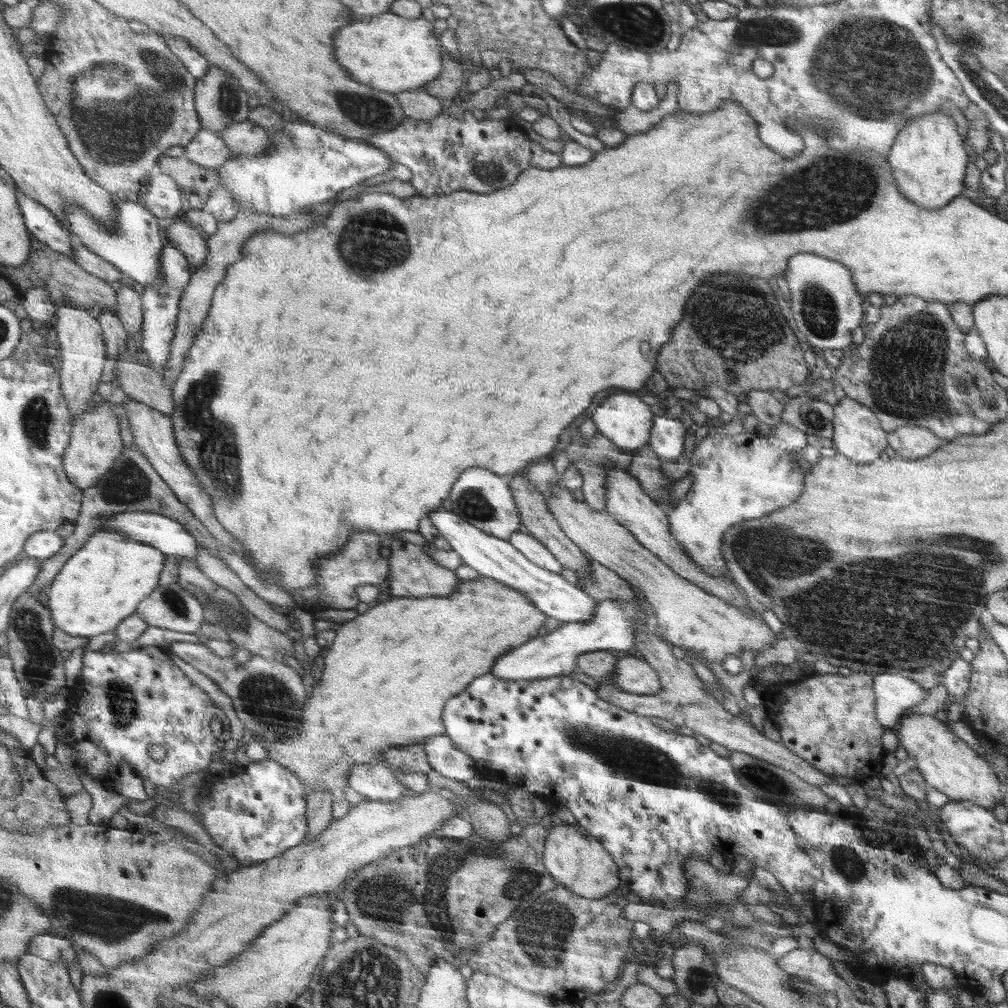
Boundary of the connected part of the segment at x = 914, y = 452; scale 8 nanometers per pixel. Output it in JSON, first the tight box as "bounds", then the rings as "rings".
{"bounds":[890,426,950,460],"rings":[[[898,426],[890,432],[890,442],[895,454],[908,460],[923,459],[930,456],[950,439],[936,436],[936,433],[924,426]]]}

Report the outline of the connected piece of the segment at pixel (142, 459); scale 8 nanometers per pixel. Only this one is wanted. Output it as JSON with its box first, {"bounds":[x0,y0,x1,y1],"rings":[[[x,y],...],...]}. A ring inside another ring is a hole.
{"bounds":[28,443,219,597],"rings":[[[133,443],[120,459],[116,461],[114,467],[104,478],[92,488],[85,490],[83,514],[76,522],[77,529],[74,535],[65,542],[64,548],[53,558],[43,560],[42,573],[39,580],[28,590],[28,594],[40,597],[42,589],[49,592],[54,580],[68,563],[94,536],[103,529],[108,518],[115,516],[116,513],[124,512],[158,512],[165,516],[178,520],[202,546],[219,556],[218,540],[211,534],[210,530],[197,518],[188,505],[182,502],[173,488],[162,478],[162,475],[154,468],[148,456]]]}

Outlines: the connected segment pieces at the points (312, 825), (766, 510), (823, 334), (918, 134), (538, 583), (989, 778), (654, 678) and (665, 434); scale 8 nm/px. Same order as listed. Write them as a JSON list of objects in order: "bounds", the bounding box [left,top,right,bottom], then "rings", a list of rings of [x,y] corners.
[{"bounds":[303,788,336,842],"rings":[[[320,788],[313,790],[310,795],[306,796],[309,830],[303,842],[308,842],[308,840],[314,842],[334,822],[332,817],[332,803],[335,797],[336,795],[323,792]]]},{"bounds":[668,421,808,584],"rings":[[[783,421],[770,425],[766,435],[761,435],[758,430],[743,430],[742,434],[734,435],[718,431],[706,435],[696,444],[689,460],[692,464],[690,476],[694,480],[692,488],[678,506],[669,510],[668,517],[675,540],[704,573],[735,584],[720,548],[724,532],[734,524],[760,518],[778,510],[776,506],[790,506],[798,500],[806,476],[806,468],[798,464],[798,458],[802,458],[802,450],[808,445],[804,431]]]},{"bounds":[784,252,864,351],"rings":[[[800,252],[796,256],[790,258],[792,264],[788,264],[788,272],[784,274],[788,288],[790,288],[790,310],[792,310],[792,318],[798,324],[796,328],[800,334],[804,334],[804,338],[808,340],[812,349],[815,351],[823,351],[830,349],[843,349],[852,344],[852,334],[858,326],[862,326],[864,317],[864,308],[862,308],[862,296],[856,288],[855,282],[852,282],[852,274],[850,268],[842,266],[840,261],[828,260],[828,257],[818,256],[811,252]]]},{"bounds":[888,112,968,210],"rings":[[[942,112],[920,115],[911,120],[899,132],[888,160],[900,192],[920,208],[936,210],[946,207],[964,188],[962,180],[967,172],[968,154],[962,146],[960,132],[956,132],[956,122]]]},{"bounds":[428,507,597,625],"rings":[[[448,507],[432,512],[428,519],[437,527],[439,536],[450,544],[452,551],[460,556],[464,564],[478,571],[481,576],[530,597],[536,608],[547,614],[551,625],[588,621],[596,614],[597,601],[590,594],[570,584],[560,574],[532,563],[508,541],[482,532],[470,522],[464,521],[462,517],[456,516],[456,513],[452,513]]]},{"bounds":[896,714,1002,809],"rings":[[[910,714],[896,724],[899,732],[898,744],[906,749],[911,765],[918,769],[924,780],[936,791],[942,792],[952,801],[974,802],[984,808],[994,809],[1002,804],[1000,780],[994,767],[980,758],[966,742],[954,736],[938,719],[926,714]]]},{"bounds":[612,655,662,695],"rings":[[[638,655],[618,660],[616,674],[612,675],[612,686],[634,695],[660,693],[662,682],[658,682],[658,674],[650,664],[646,664]]]},{"bounds":[652,410,686,460],"rings":[[[666,410],[656,417],[652,427],[652,450],[664,460],[676,460],[682,456],[686,430],[675,413]]]}]

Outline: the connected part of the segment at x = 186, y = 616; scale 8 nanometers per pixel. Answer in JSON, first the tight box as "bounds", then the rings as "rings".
{"bounds":[137,583,207,634],"rings":[[[179,583],[158,587],[157,590],[139,606],[137,613],[142,614],[144,620],[146,620],[150,626],[158,626],[178,632],[198,634],[207,621],[205,606],[200,602],[200,598],[192,595],[186,587]]]}

